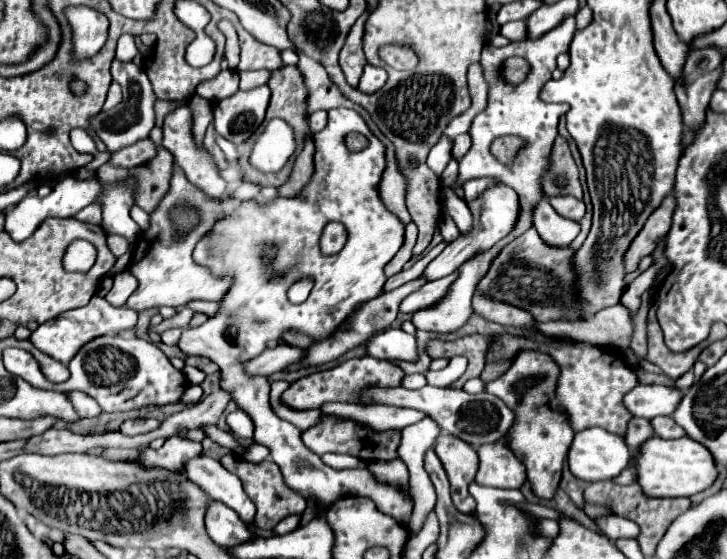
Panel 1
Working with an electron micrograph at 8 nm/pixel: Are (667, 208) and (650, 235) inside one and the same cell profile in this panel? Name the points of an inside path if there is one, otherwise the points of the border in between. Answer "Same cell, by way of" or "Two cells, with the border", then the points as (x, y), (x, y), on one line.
Same cell, by way of (659, 222)

